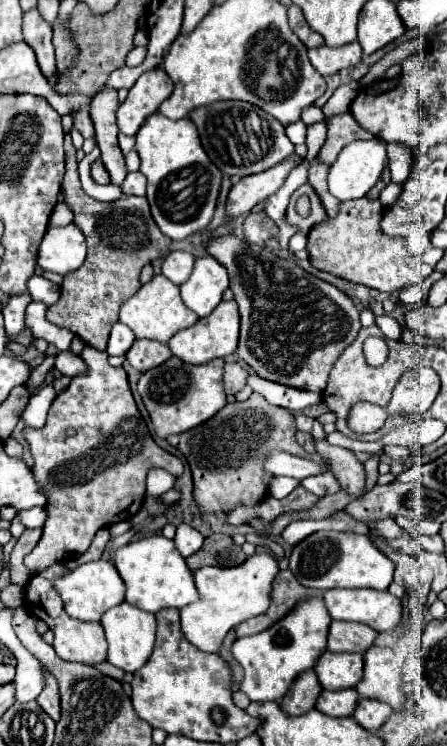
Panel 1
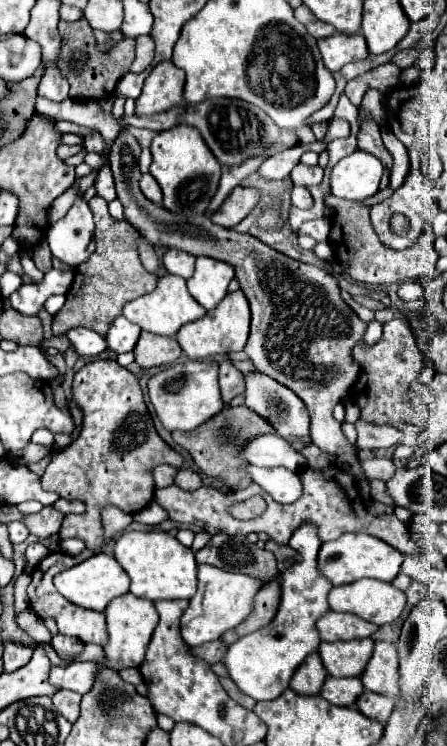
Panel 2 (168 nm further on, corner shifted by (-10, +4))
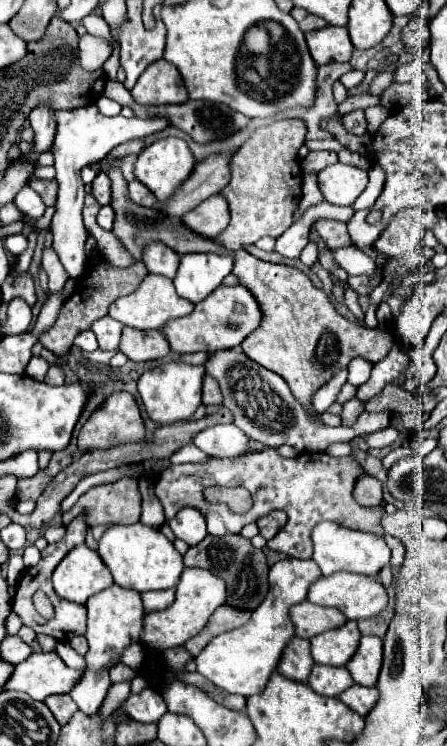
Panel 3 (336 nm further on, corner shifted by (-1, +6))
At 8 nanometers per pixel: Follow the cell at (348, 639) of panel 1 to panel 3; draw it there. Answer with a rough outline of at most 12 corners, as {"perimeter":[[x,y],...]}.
{"perimeter":[[305,600],[291,608],[297,636],[309,640],[347,616]]}

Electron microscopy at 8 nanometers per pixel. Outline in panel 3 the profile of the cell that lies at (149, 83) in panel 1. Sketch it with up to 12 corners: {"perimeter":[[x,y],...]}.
{"perimeter":[[163,58],[131,94],[147,106],[189,100],[179,70]]}

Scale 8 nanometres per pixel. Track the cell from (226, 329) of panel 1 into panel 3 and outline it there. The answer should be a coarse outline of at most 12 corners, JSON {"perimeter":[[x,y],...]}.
{"perimeter":[[219,286],[163,326],[171,350],[241,344],[261,312],[245,286]]}

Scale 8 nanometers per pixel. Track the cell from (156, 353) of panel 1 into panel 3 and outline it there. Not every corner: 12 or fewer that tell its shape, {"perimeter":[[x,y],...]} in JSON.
{"perimeter":[[123,328],[119,350],[133,362],[171,352],[163,332]]}

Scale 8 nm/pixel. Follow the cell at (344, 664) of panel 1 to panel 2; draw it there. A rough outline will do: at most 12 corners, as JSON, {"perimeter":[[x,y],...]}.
{"perimeter":[[370,638],[322,642],[330,676],[360,676]]}

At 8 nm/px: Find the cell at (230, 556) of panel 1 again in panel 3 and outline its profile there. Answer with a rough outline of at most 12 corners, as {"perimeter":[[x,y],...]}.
{"perimeter":[[239,534],[205,536],[183,556],[227,582],[227,604],[255,610],[267,560]]}

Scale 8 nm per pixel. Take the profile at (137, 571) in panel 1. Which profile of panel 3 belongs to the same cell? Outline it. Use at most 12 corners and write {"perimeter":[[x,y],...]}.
{"perimeter":[[109,526],[97,552],[115,584],[175,588],[183,556],[157,528]]}

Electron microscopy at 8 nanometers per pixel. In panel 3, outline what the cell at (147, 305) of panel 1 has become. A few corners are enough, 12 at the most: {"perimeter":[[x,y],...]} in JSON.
{"perimeter":[[147,274],[133,294],[109,306],[137,330],[161,330],[193,312],[173,282]]}

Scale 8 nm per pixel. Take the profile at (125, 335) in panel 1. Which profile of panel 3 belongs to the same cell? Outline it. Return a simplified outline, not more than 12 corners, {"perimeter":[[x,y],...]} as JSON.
{"perimeter":[[111,316],[95,320],[101,350],[119,350],[123,324]]}

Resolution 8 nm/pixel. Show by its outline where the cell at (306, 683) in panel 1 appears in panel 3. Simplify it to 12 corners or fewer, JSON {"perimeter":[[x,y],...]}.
{"perimeter":[[295,636],[277,672],[307,682],[315,662],[309,640]]}

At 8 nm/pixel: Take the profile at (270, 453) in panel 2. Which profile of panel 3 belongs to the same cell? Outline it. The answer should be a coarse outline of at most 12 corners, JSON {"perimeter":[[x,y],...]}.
{"perimeter":[[235,424],[205,428],[193,444],[213,458],[249,454],[249,436]]}

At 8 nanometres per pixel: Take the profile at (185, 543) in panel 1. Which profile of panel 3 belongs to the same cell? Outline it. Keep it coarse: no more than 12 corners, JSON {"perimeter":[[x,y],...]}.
{"perimeter":[[183,508],[169,520],[173,534],[195,546],[207,536],[205,518]]}

